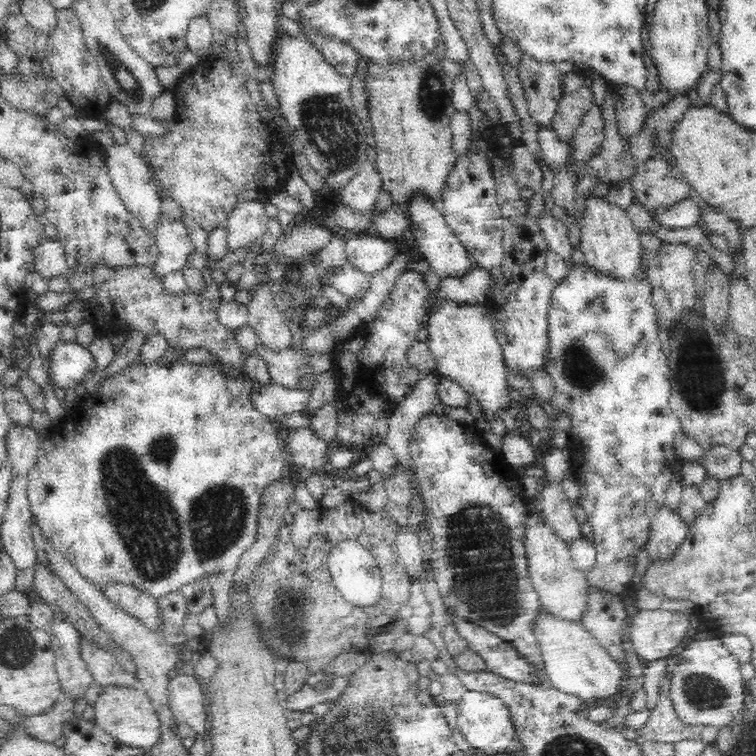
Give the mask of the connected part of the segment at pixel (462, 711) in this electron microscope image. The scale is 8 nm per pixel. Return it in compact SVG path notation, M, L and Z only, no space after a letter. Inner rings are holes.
M466 691L457 705L457 725L463 738L471 747L484 754L498 754L512 746L517 738L509 707L495 694Z

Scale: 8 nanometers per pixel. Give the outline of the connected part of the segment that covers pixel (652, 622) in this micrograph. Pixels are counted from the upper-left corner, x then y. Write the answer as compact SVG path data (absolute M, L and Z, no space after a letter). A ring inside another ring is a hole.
M641 610L632 618L627 639L632 642L636 655L648 663L660 658L672 659L672 649L688 636L689 617L676 610Z

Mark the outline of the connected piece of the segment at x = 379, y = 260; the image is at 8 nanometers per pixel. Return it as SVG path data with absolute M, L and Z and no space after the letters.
M363 233L346 242L347 262L368 275L388 268L398 250L394 242L386 241L373 233Z

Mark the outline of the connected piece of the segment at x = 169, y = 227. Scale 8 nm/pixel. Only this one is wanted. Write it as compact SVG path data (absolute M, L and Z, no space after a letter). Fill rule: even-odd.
M166 215L160 217L155 234L159 259L153 266L154 279L162 281L166 274L186 269L196 247L182 221L169 219Z

